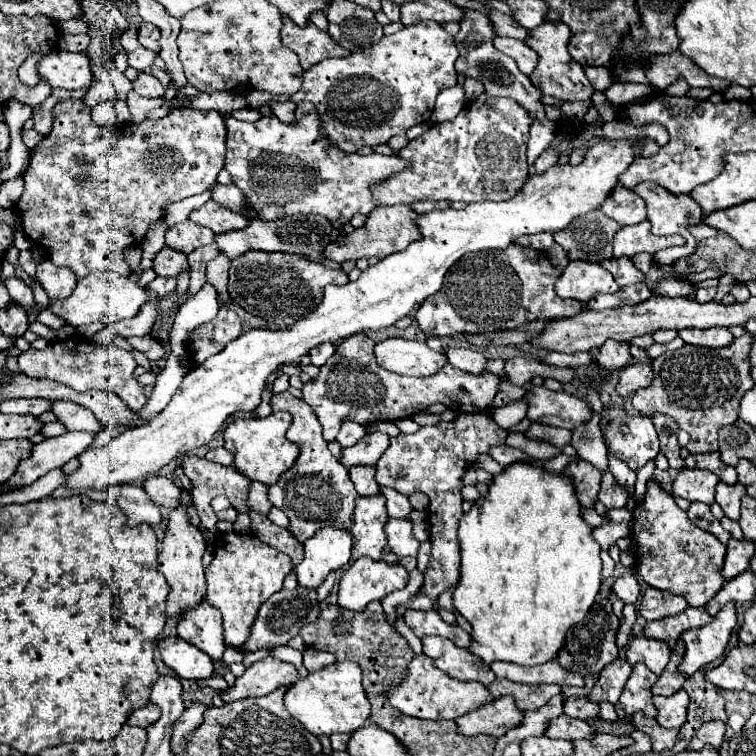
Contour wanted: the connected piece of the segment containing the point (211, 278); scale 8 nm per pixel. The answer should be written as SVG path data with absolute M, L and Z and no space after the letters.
M218 255L216 259L212 259L212 261L208 263L206 277L208 277L208 283L210 283L212 287L216 287L218 303L228 307L228 305L230 305L228 291L226 291L226 283L228 283L228 257L226 257L226 255Z

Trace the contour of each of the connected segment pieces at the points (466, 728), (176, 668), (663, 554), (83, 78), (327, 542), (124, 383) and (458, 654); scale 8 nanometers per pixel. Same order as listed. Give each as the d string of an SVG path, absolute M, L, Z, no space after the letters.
M500 697L494 703L478 707L468 715L456 719L458 729L466 737L474 737L480 733L502 737L508 729L518 727L520 719L524 719L524 711L520 711L512 697Z
M166 637L158 641L162 661L180 679L206 679L214 673L214 663L198 647L184 643L180 637Z
M648 481L644 503L634 509L634 515L632 539L636 543L636 561L642 581L650 587L670 589L674 595L682 595L692 607L706 605L726 581L720 575L726 547L708 531L688 523L686 511L682 511L674 503L674 497L660 489L656 481Z
M54 49L50 55L42 57L36 65L42 81L50 87L60 87L68 91L86 89L92 81L92 71L86 53L70 53Z
M324 527L304 543L304 561L294 567L298 585L318 589L332 571L340 571L350 561L352 537L338 527Z
M72 335L66 341L50 341L44 351L30 347L18 357L18 367L24 375L36 377L36 379L50 379L50 381L68 385L80 393L106 391L110 395L120 397L132 411L140 411L148 401L144 395L144 385L132 377L132 371L136 369L136 361L128 351L116 345L94 347L88 343L88 339L80 335Z
M424 637L422 645L424 655L432 657L438 669L458 681L480 681L488 687L496 679L494 671L490 667L482 667L482 663L476 663L476 657L472 657L468 649L460 649L444 637Z

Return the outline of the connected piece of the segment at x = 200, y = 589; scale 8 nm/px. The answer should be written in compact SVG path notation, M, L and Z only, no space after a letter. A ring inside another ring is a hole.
M180 507L170 513L168 529L158 553L158 571L166 577L168 585L172 587L168 595L168 607L166 607L166 617L182 615L194 607L200 605L200 601L206 595L206 577L204 577L204 567L202 567L202 555L206 551L206 541L200 535L200 531L188 523L186 509Z

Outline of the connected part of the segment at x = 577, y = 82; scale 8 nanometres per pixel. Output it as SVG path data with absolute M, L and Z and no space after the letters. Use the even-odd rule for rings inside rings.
M542 23L530 31L530 37L524 43L530 49L534 49L540 57L534 73L530 75L530 81L542 91L542 95L552 95L560 101L586 101L592 97L594 89L586 79L584 67L570 57L568 39L570 39L570 31L566 25L560 23Z

